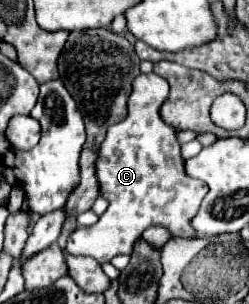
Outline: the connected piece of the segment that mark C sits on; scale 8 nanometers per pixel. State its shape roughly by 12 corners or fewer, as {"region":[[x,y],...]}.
{"region":[[133,82],[97,178],[109,208],[69,254],[105,264],[153,224],[195,236],[209,188],[159,116],[169,84]]}

